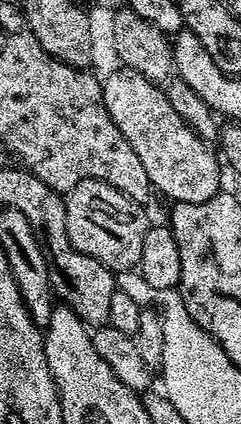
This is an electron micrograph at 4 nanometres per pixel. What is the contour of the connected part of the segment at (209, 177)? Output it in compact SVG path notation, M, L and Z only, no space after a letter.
M118 68L103 80L103 104L115 120L115 128L123 132L127 144L135 148L143 169L147 171L150 187L166 194L173 202L202 202L211 200L222 189L222 163L210 143L204 142L171 108L164 89L147 80L139 72Z

